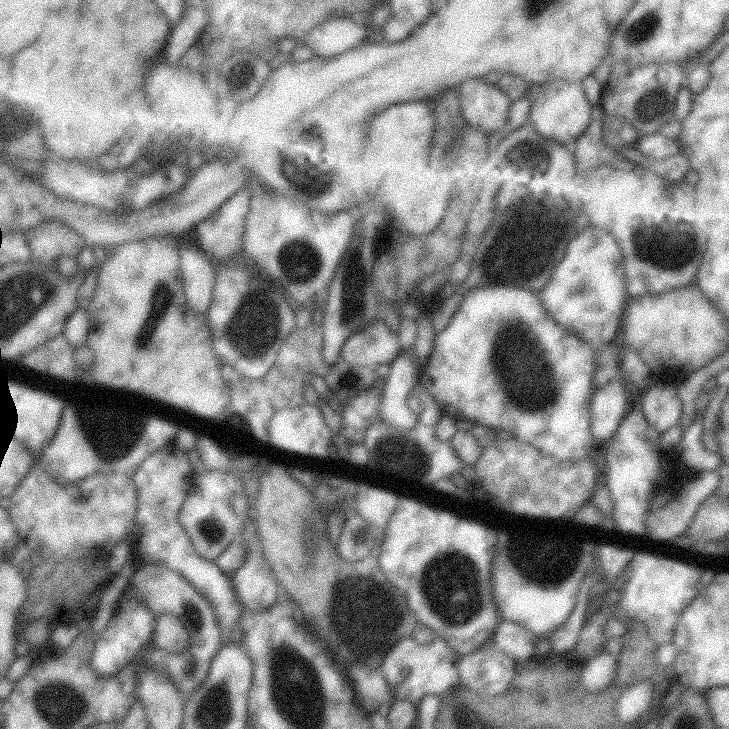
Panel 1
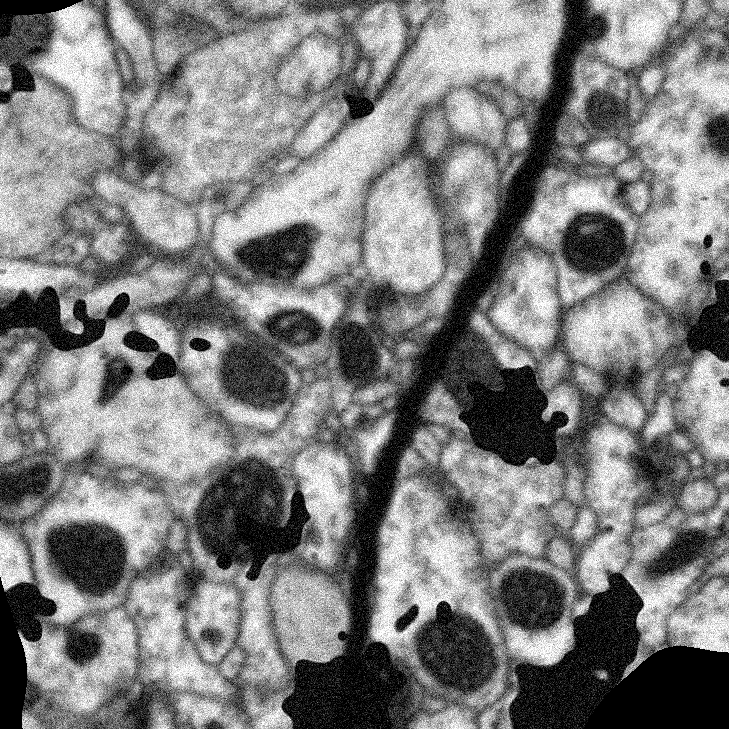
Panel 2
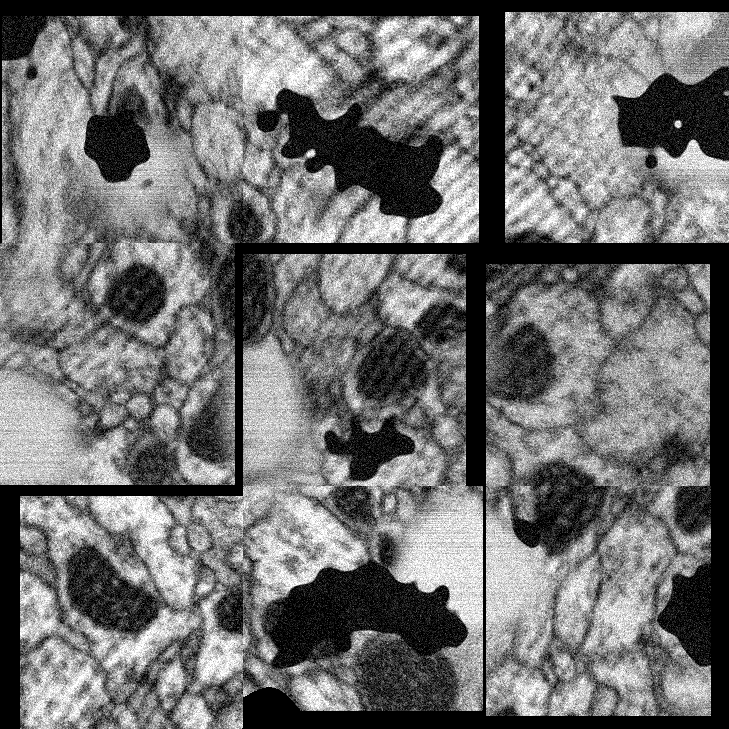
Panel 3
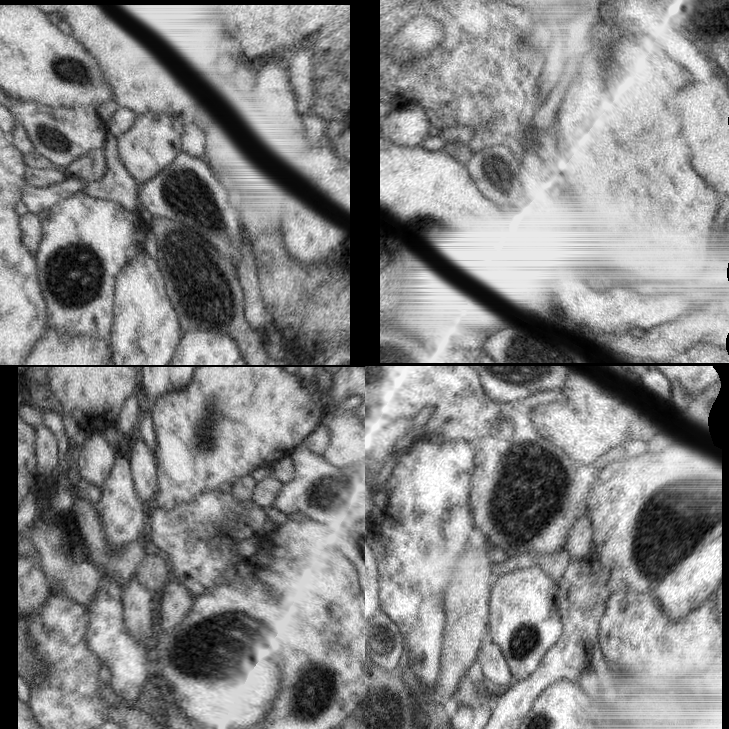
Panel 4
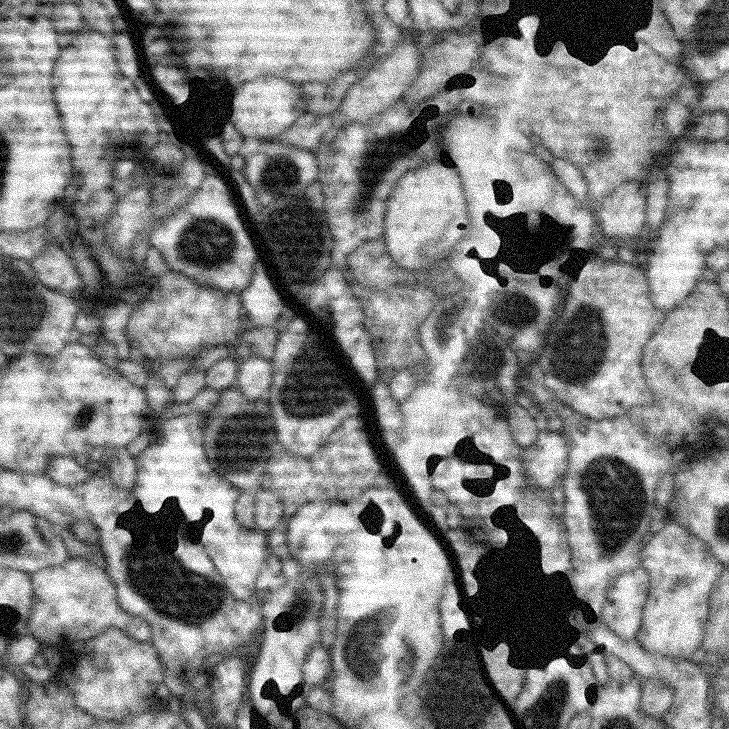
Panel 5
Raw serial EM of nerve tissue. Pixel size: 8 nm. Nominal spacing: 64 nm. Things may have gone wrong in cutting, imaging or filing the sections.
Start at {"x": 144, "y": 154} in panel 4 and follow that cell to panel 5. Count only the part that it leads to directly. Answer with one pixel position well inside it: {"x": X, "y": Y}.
{"x": 265, "y": 107}

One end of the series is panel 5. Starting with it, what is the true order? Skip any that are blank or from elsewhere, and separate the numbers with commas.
5, 3, 2, 1, 4

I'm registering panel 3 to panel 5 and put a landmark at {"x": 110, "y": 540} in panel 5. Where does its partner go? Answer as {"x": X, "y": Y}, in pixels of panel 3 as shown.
{"x": 58, "y": 549}

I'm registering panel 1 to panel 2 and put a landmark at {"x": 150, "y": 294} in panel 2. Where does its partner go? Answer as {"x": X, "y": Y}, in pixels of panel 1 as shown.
{"x": 191, "y": 210}

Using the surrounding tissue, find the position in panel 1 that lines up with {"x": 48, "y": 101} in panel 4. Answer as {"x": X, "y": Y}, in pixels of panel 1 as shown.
{"x": 652, "y": 66}

